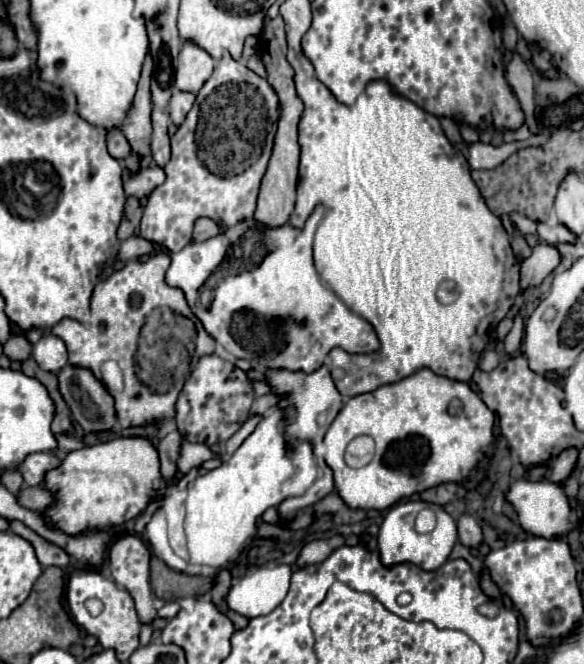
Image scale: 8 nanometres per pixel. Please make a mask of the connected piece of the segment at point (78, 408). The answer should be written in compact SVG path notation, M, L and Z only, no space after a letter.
M66 364L58 372L58 386L72 416L86 432L110 430L114 426L114 400L92 372Z

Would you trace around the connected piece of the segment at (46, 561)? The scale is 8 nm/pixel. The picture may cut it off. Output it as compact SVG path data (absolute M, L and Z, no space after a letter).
M10 522L10 528L14 534L26 538L32 546L34 546L34 552L40 560L40 564L46 568L46 566L60 566L64 570L70 568L70 558L66 552L62 552L58 546L54 544L48 544L46 540L42 540L38 534L34 534L30 528L26 528L22 522Z

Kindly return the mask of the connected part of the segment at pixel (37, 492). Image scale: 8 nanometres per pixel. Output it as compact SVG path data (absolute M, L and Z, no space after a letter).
M22 486L22 492L16 494L16 500L20 506L28 508L28 510L40 510L50 506L52 496L48 490L42 488L30 488L30 486Z

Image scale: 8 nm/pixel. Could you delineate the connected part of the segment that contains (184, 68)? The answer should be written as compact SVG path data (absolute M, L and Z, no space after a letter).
M184 44L178 56L176 86L186 92L198 92L202 84L210 78L214 68L212 56L206 56L198 44Z

